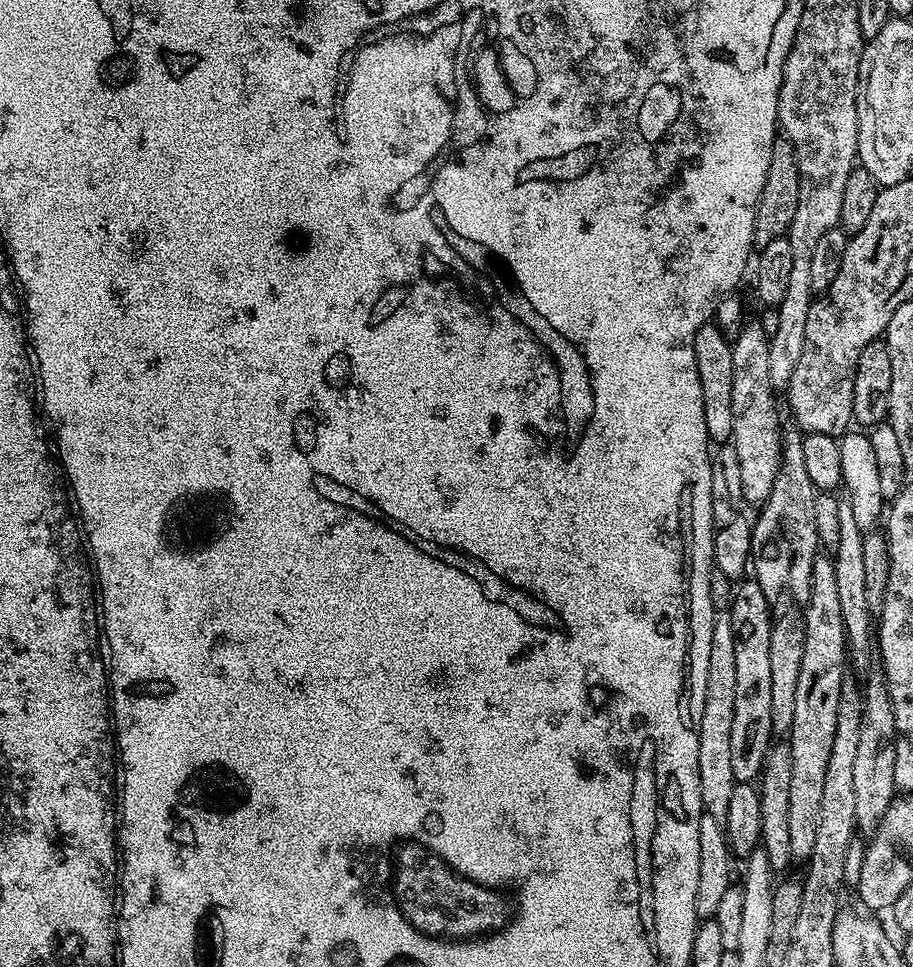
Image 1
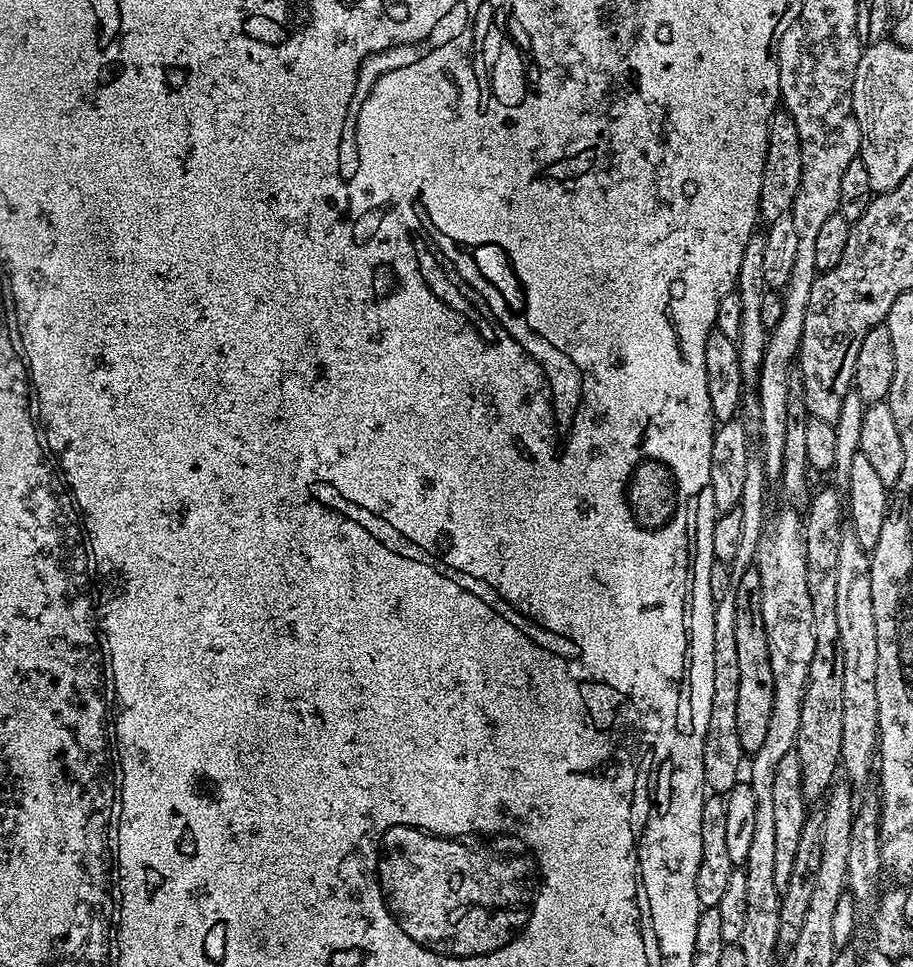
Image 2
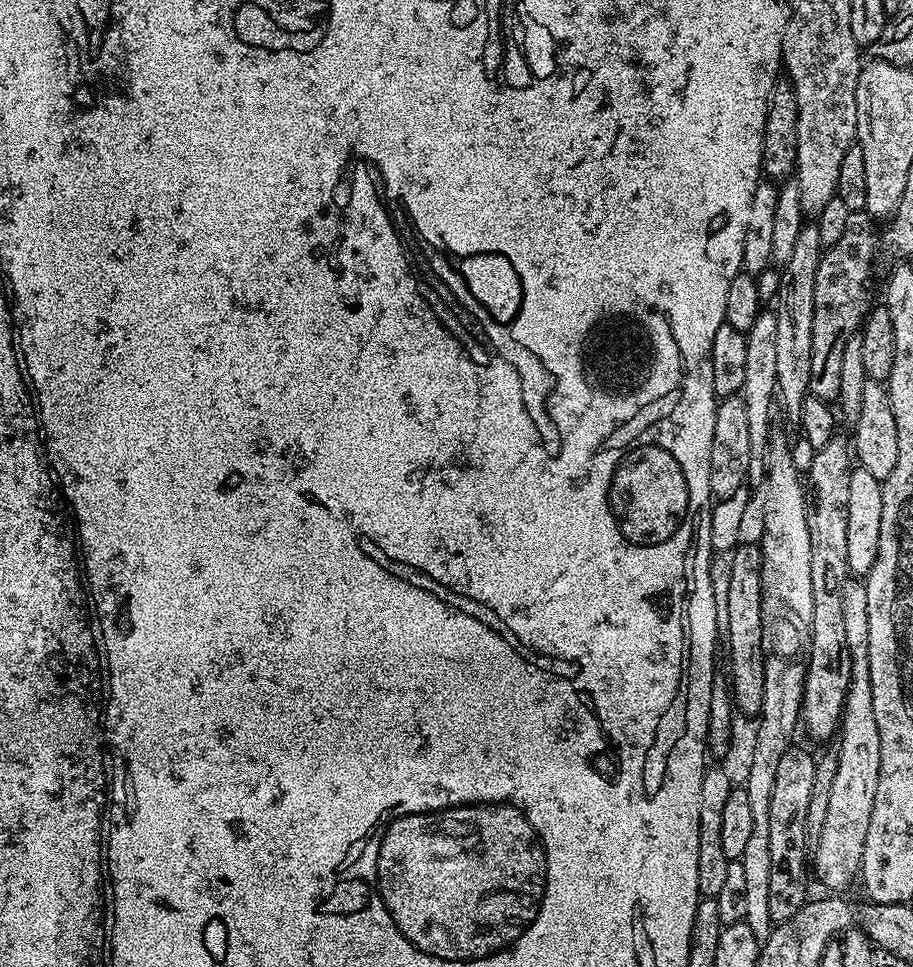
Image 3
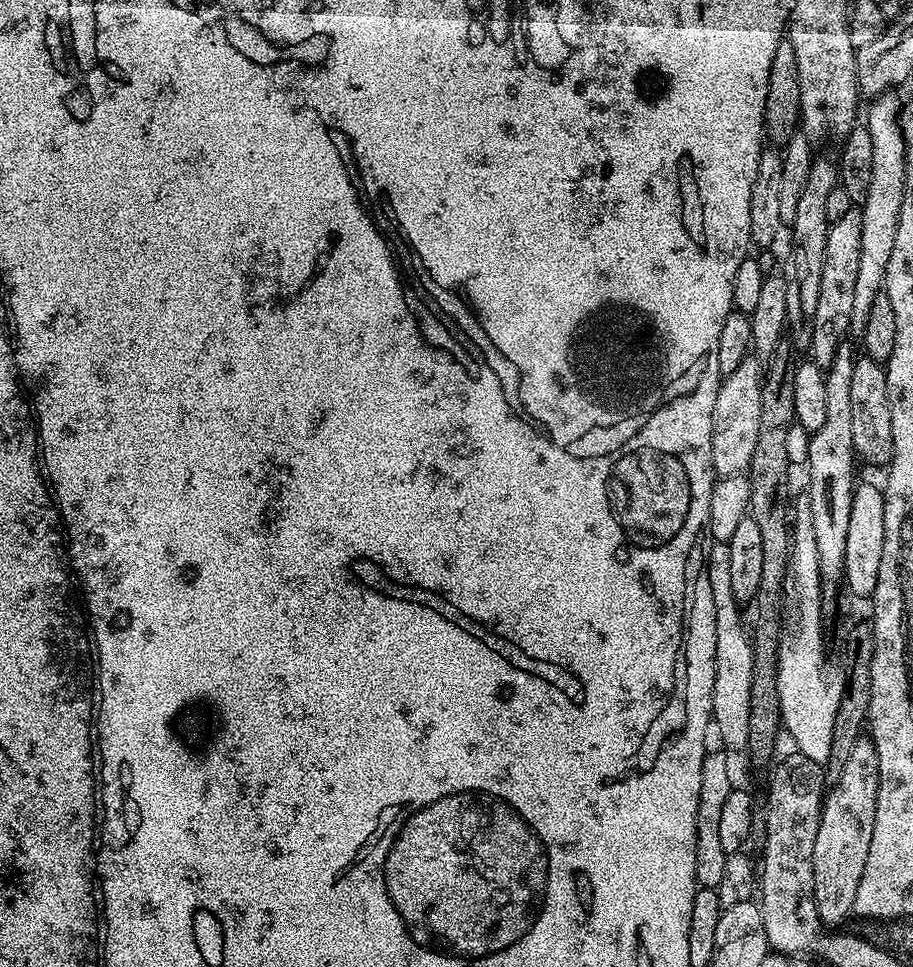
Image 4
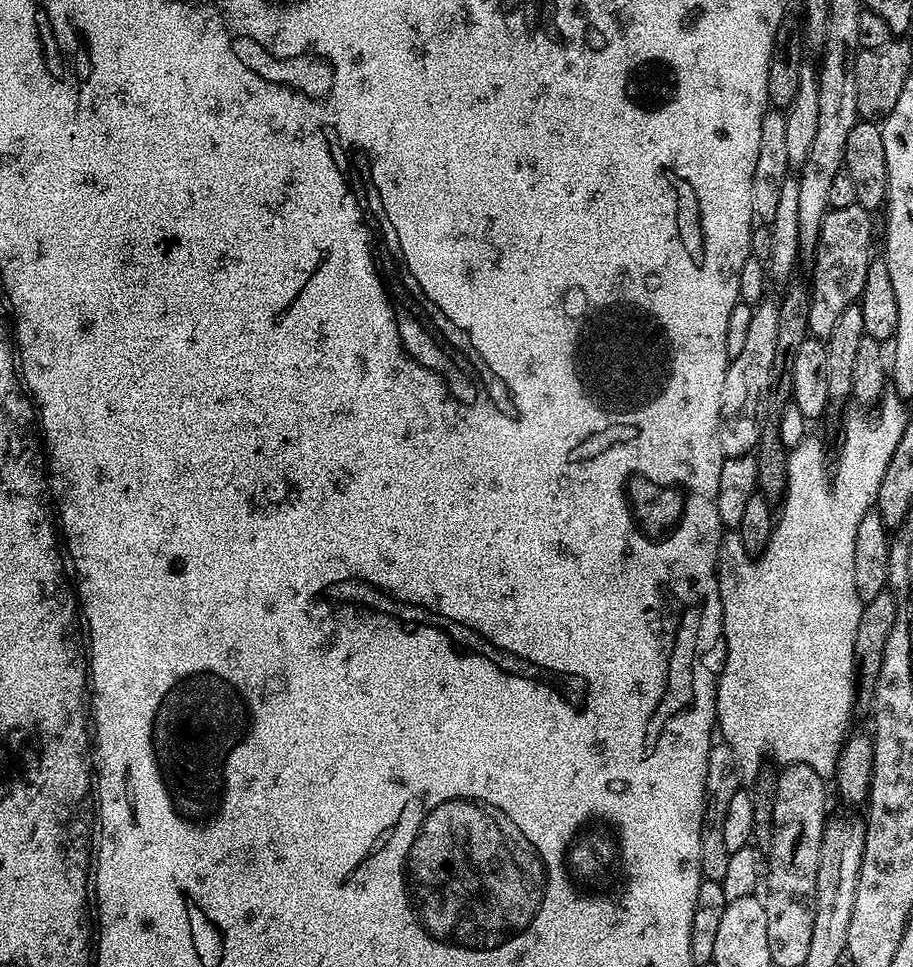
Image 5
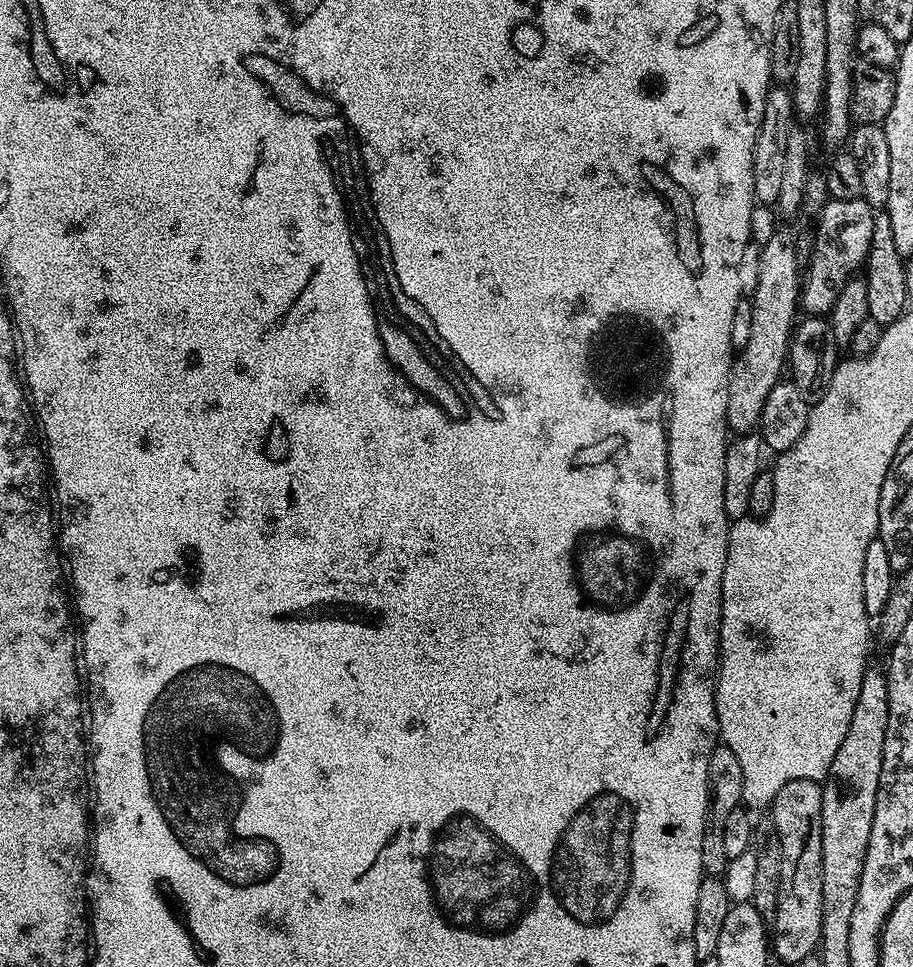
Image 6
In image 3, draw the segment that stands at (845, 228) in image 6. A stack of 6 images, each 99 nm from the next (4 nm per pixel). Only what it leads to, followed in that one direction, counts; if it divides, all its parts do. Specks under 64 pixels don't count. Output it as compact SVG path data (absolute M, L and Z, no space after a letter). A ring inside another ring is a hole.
M852 212L842 238L838 238L838 242L821 255L818 274L814 278L814 350L810 365L810 393L829 402L840 399L838 386L842 383L842 350L846 350L846 342L861 331L864 317L870 311L868 283L872 280L872 263L876 260L876 247L880 244L872 224L875 224L873 217L867 212Z

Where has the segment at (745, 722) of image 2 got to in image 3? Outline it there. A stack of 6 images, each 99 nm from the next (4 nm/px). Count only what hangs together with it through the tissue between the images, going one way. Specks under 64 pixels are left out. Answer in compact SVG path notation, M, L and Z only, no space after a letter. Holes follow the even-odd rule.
M741 542L732 549L728 562L728 589L726 606L722 610L722 624L728 627L728 658L732 662L730 671L731 694L734 708L741 716L759 717L762 710L762 694L766 686L764 673L764 639L762 638L762 554L759 543Z

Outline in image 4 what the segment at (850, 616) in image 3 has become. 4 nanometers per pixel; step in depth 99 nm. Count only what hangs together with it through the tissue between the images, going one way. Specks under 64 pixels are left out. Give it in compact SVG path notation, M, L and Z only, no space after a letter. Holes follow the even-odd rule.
M861 738L861 740L854 745L853 750L846 758L846 766L842 766L842 774L838 774L838 778L831 781L830 787L827 789L824 805L822 806L822 814L818 822L818 838L814 838L814 898L818 906L821 925L840 924L847 916L851 917L853 915L854 894L858 894L858 881L862 879L862 870L866 870L866 854L870 854L870 837L874 834L874 810L878 806L879 781L878 750L874 750L874 742L870 738Z

